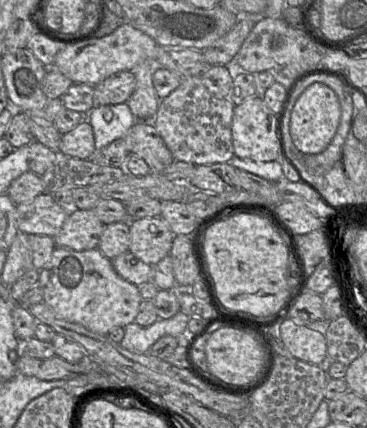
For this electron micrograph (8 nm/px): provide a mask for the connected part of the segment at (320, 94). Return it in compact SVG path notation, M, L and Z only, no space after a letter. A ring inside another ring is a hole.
M323 83L308 86L296 100L290 116L290 136L295 147L304 154L323 152L335 136L341 118L336 93Z

